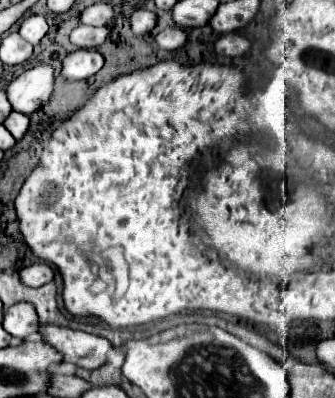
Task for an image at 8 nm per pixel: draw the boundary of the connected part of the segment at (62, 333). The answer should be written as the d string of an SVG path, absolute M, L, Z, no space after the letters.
M40 325L42 339L62 353L66 363L74 363L84 369L96 369L106 363L106 353L112 349L110 341L84 331L74 331L60 325Z

